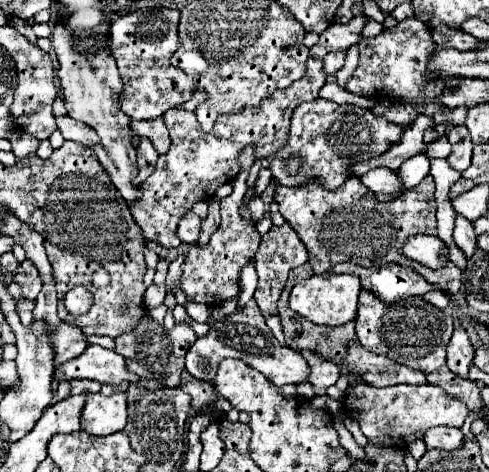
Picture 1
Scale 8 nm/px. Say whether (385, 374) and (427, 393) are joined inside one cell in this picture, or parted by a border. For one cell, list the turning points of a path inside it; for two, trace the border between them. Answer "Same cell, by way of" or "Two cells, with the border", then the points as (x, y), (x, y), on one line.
Two cells, with the border (356, 378), (362, 379), (376, 388), (387, 388), (388, 386), (400, 384), (422, 385), (427, 383)

